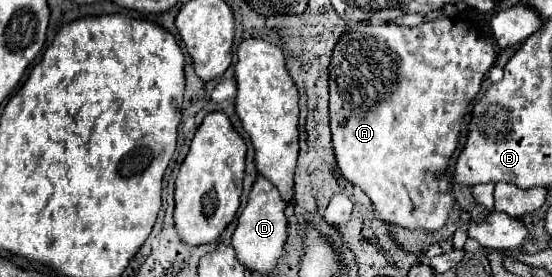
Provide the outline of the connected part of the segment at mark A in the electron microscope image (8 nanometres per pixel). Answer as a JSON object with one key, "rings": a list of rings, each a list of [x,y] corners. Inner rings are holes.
{"rings":[[[457,17],[435,19],[429,23],[417,25],[417,27],[361,25],[359,23],[347,35],[343,35],[343,39],[335,45],[331,67],[329,67],[329,91],[331,91],[329,113],[331,113],[331,133],[333,133],[333,149],[335,149],[337,165],[343,173],[343,177],[347,181],[351,181],[353,185],[361,187],[363,193],[373,201],[373,207],[383,221],[397,225],[397,227],[405,227],[405,229],[429,229],[429,231],[437,231],[447,223],[449,213],[453,211],[453,205],[455,205],[455,197],[451,191],[453,179],[451,179],[451,175],[447,175],[447,171],[449,171],[451,155],[455,153],[455,145],[459,143],[459,135],[461,135],[461,123],[457,123],[457,121],[461,121],[469,113],[471,103],[479,95],[481,79],[491,69],[493,61],[495,61],[495,41],[481,35],[473,25],[469,25],[467,21],[457,19]]]}

